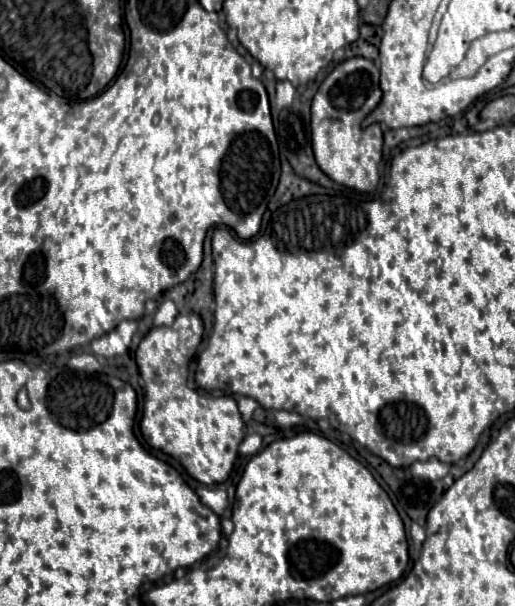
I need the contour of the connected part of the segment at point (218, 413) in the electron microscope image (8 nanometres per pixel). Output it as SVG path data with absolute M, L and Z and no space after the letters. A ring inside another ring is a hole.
M183 313L183 315L177 315L171 327L151 327L149 333L141 339L135 353L139 373L145 381L145 403L143 403L143 417L141 417L139 429L141 429L143 439L153 449L159 449L171 455L173 459L177 459L193 479L205 485L215 485L215 483L223 483L233 469L233 463L237 459L237 449L243 439L243 419L239 415L235 399L225 397L223 394L205 397L187 387L189 361L199 347L201 337L203 337L201 317L195 313Z

